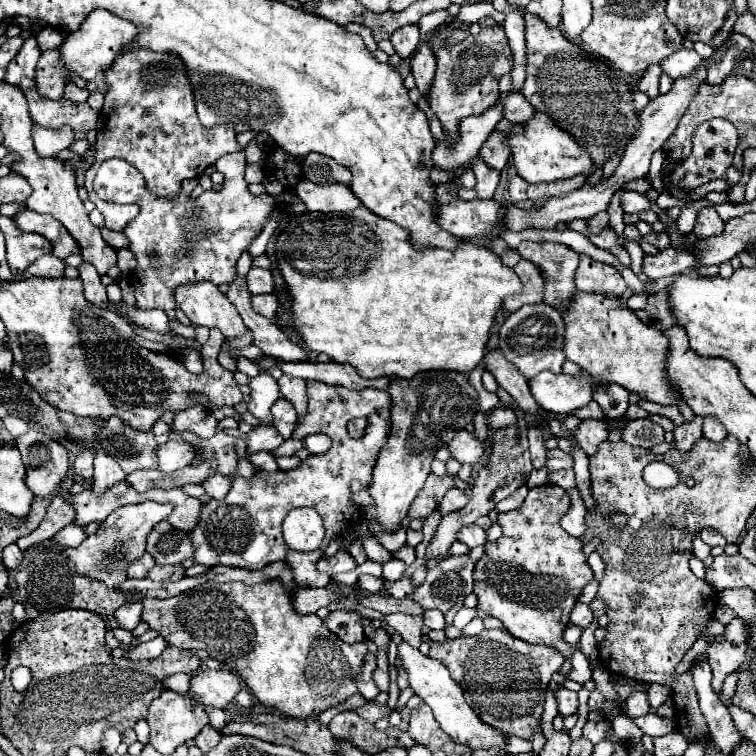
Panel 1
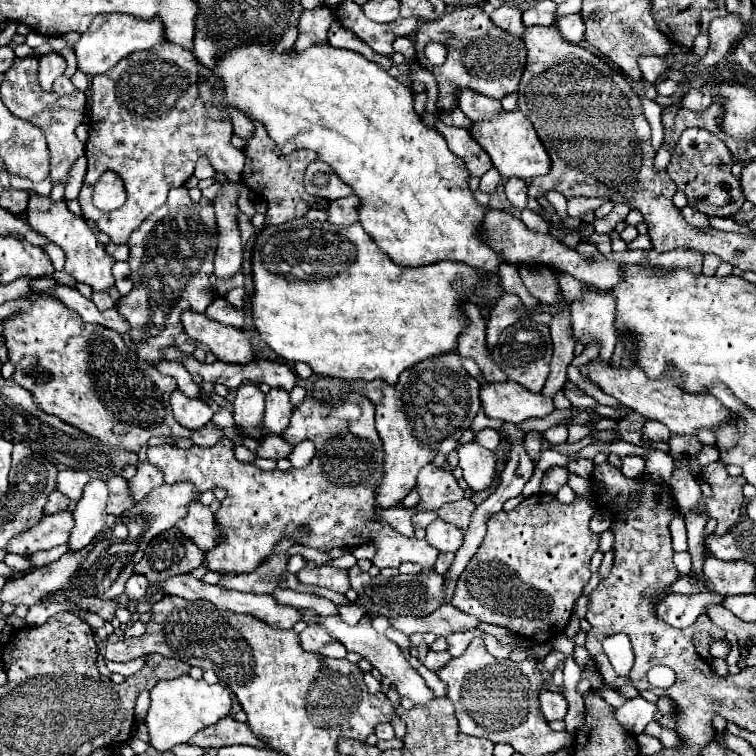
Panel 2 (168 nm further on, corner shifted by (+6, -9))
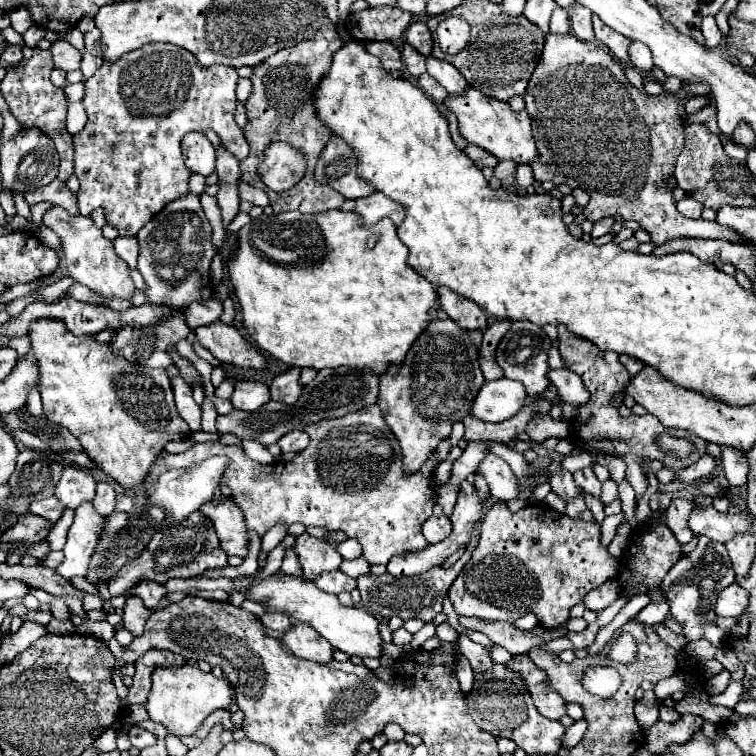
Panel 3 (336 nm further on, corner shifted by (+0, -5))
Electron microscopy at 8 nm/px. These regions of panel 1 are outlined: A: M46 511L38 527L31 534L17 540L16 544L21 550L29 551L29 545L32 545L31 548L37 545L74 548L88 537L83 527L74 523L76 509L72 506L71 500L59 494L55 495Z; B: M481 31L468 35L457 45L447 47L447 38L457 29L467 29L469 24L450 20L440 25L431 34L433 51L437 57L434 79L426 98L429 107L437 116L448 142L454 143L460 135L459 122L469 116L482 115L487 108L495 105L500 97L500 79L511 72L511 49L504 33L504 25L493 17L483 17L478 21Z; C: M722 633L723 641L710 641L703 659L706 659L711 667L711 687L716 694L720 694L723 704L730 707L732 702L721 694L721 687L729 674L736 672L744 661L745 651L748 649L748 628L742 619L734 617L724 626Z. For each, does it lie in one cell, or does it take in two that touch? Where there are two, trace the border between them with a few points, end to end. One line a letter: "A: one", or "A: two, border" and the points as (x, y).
A: two, border (73, 522), (63, 526), (45, 544)
B: one
C: one

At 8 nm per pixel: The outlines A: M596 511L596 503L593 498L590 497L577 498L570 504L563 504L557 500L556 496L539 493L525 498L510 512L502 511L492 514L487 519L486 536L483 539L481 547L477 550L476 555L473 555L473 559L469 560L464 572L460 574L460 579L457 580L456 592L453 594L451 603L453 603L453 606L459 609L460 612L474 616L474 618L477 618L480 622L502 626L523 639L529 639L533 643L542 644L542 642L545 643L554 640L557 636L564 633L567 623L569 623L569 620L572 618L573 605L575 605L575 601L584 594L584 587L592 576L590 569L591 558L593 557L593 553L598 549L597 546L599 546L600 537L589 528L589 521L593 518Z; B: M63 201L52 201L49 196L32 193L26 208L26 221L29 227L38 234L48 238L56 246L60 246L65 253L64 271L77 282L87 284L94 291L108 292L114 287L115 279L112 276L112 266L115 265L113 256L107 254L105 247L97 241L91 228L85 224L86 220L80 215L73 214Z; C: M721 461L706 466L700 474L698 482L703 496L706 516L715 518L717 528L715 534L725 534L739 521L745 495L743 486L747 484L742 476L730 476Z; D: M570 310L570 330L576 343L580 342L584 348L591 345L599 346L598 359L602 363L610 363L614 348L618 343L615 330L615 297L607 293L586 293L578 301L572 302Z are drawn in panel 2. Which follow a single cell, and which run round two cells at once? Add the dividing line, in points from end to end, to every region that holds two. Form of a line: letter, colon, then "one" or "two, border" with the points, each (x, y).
A: one
B: one
C: one
D: one

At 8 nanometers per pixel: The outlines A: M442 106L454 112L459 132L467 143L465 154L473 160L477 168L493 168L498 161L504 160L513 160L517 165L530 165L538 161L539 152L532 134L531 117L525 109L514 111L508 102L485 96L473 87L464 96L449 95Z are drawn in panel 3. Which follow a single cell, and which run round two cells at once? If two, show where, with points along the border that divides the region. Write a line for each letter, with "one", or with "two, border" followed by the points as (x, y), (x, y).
A: two, border (467, 144), (473, 143), (483, 147), (498, 160)

